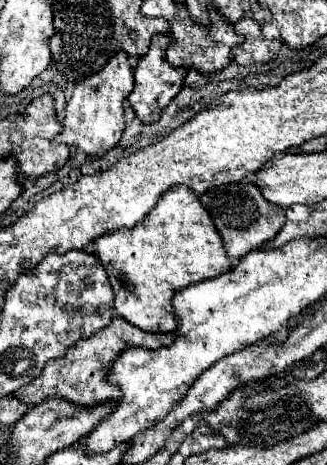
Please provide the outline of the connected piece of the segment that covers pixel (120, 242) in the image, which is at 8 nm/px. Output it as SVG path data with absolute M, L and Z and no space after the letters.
M183 184L163 192L157 206L137 226L105 232L93 246L95 256L111 280L115 312L145 332L173 332L177 328L171 314L171 298L175 292L233 268L233 262L223 252L223 242L217 236L211 216L195 192Z

